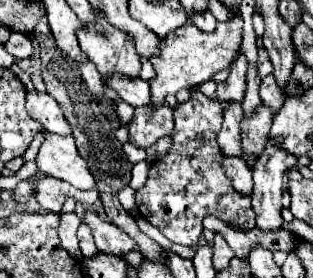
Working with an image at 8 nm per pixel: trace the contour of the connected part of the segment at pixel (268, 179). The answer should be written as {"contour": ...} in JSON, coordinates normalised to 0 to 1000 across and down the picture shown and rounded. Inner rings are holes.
{"contour":[[[853,507],[834,572],[821,572],[808,601],[808,752],[821,766],[827,824],[891,824],[904,802],[898,781],[898,673],[904,622],[917,601],[949,594],[949,565],[898,543],[898,529],[872,529]]]}

